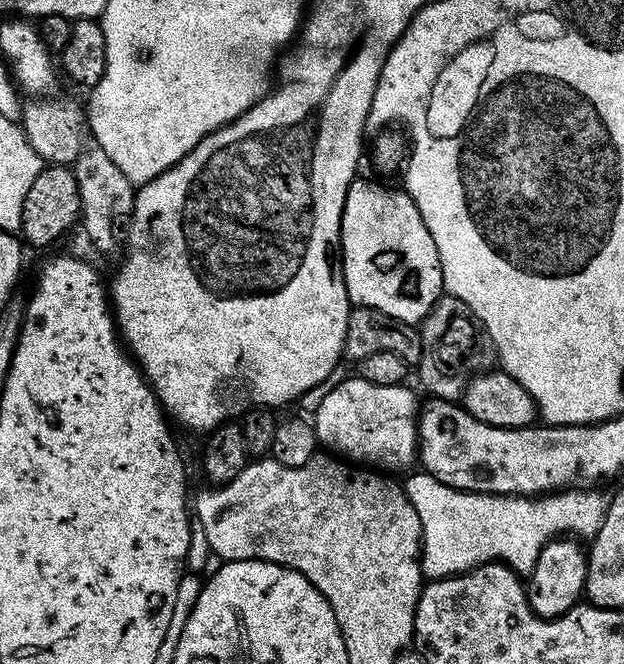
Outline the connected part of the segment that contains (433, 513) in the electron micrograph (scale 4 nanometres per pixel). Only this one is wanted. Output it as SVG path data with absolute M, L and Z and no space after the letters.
M416 470L402 487L421 518L423 575L429 581L471 572L477 566L491 565L491 560L527 574L549 540L569 534L576 538L595 536L608 509L608 500L600 492L557 490L534 497L493 496L491 492L461 492L423 470Z

